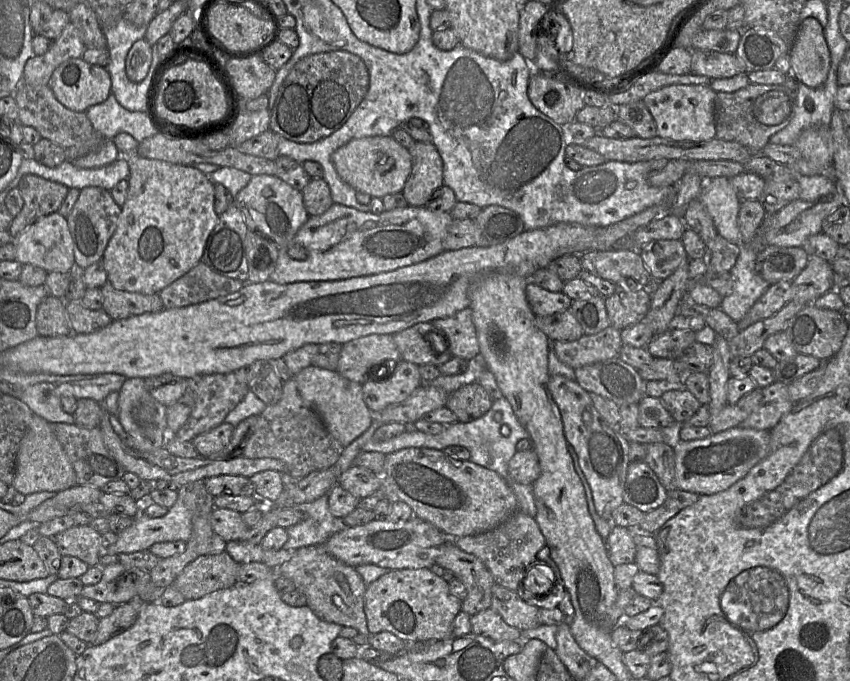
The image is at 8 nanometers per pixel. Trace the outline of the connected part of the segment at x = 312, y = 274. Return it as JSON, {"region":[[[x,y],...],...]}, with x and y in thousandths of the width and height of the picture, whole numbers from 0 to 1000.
{"region":[[[392,298],[380,314],[364,317],[345,349],[347,360],[360,367],[360,380],[347,382],[338,373],[336,364],[328,364],[325,389],[316,411],[326,417],[358,413],[394,413],[458,399],[481,391],[511,377],[522,369],[521,351],[532,325],[533,320],[529,311],[509,311],[501,302],[488,304],[480,301],[474,305],[453,308],[447,314],[439,314]]]}

